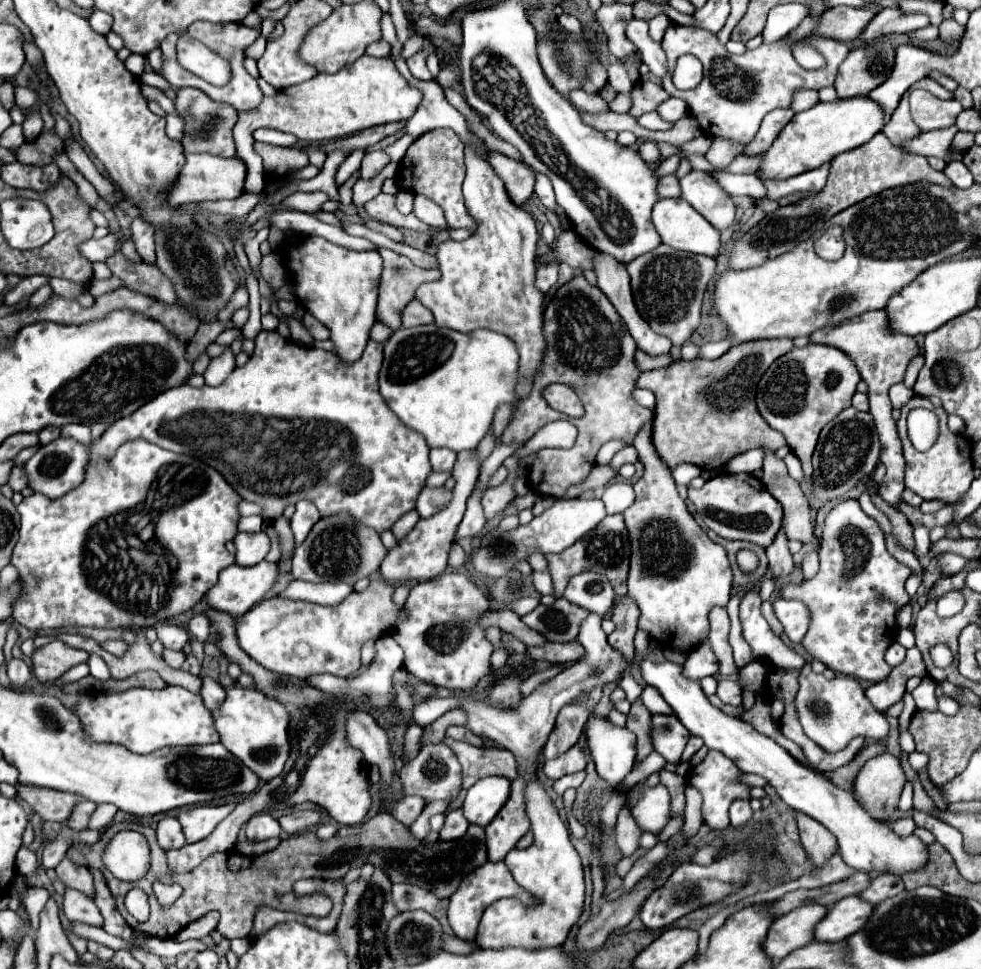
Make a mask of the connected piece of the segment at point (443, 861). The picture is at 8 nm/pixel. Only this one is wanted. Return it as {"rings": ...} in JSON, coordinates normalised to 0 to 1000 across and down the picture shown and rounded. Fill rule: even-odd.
{"rings":[[[385,839],[383,843],[373,847],[371,851],[347,853],[340,860],[340,864],[336,864],[332,868],[328,868],[318,858],[310,858],[310,860],[304,860],[304,862],[298,862],[298,864],[285,868],[285,872],[279,878],[273,878],[269,882],[251,884],[251,882],[245,882],[245,880],[239,880],[239,878],[218,880],[212,886],[208,886],[198,899],[188,901],[188,903],[171,903],[169,893],[163,897],[163,891],[157,891],[153,895],[153,901],[145,909],[128,911],[128,909],[120,909],[114,901],[110,901],[110,897],[104,891],[104,876],[108,876],[112,866],[126,856],[143,858],[145,862],[151,864],[153,876],[163,876],[161,870],[159,870],[159,860],[157,860],[155,853],[139,851],[139,849],[116,849],[116,851],[106,856],[106,860],[104,860],[104,864],[98,872],[88,874],[88,876],[73,876],[71,884],[82,893],[98,895],[106,901],[108,911],[114,920],[114,926],[118,928],[122,942],[128,944],[128,953],[135,959],[141,959],[141,961],[145,961],[153,967],[163,967],[163,969],[177,967],[192,953],[200,950],[202,946],[206,946],[208,942],[212,942],[216,938],[220,938],[224,942],[222,961],[230,969],[255,965],[259,938],[263,934],[275,934],[275,936],[285,938],[285,940],[300,940],[300,942],[310,942],[310,944],[320,944],[320,946],[332,946],[338,938],[336,926],[332,926],[332,924],[304,926],[300,922],[298,913],[304,907],[310,907],[310,905],[351,905],[355,901],[355,897],[359,897],[359,895],[363,895],[371,889],[377,889],[379,893],[393,897],[400,911],[430,913],[432,917],[438,917],[438,920],[446,922],[446,926],[455,928],[455,926],[459,926],[459,922],[463,922],[463,917],[469,913],[471,905],[475,901],[479,901],[479,897],[491,893],[497,886],[491,853],[479,851],[475,862],[467,868],[444,868],[444,870],[434,872],[432,868],[424,868],[418,862],[418,858],[410,849],[406,849],[402,843],[398,843],[396,839]],[[157,909],[177,909],[177,911],[186,913],[188,922],[181,926],[181,930],[173,938],[163,938],[163,934],[159,932],[159,926],[155,922]],[[135,915],[143,915],[151,924],[155,942],[153,942],[153,948],[149,953],[141,953],[126,936],[126,924]]]}

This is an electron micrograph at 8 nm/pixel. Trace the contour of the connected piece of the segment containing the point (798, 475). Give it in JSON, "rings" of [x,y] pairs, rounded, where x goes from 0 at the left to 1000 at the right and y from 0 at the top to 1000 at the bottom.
{"rings":[[[805,465],[801,472],[799,472],[799,478],[801,478],[801,482],[803,482],[803,488],[805,488],[805,492],[807,492],[807,494],[815,496],[815,494],[820,492],[820,488],[818,488],[818,482],[815,482],[815,476],[813,476],[813,472],[809,472],[809,467],[807,467],[807,465]]]}

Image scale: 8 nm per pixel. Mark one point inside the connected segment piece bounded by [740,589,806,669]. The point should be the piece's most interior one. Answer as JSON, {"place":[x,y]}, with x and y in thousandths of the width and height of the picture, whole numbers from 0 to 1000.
{"place":[780,667]}

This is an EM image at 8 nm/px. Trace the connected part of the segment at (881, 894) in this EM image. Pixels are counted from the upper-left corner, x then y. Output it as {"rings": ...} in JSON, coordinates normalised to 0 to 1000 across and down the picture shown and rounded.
{"rings":[[[903,901],[903,903],[895,903],[893,907],[889,907],[887,915],[877,922],[877,928],[893,934],[895,930],[901,930],[903,926],[911,926],[919,917],[922,915],[919,915],[917,905],[915,903],[909,903],[909,901]]]}

